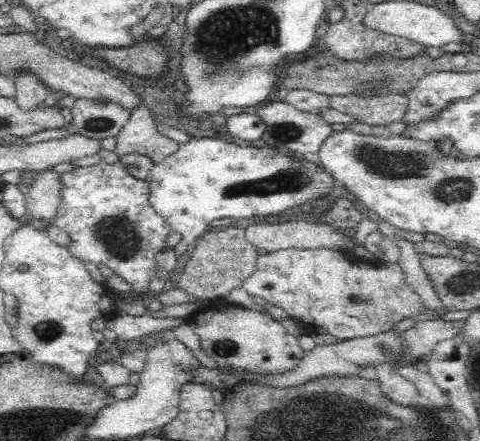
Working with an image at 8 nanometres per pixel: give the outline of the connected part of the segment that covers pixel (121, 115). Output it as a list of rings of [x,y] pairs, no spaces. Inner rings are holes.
[[[80,97],[75,99],[71,115],[73,121],[64,129],[101,141],[106,137],[117,137],[124,125],[128,124],[132,111],[107,99]]]

